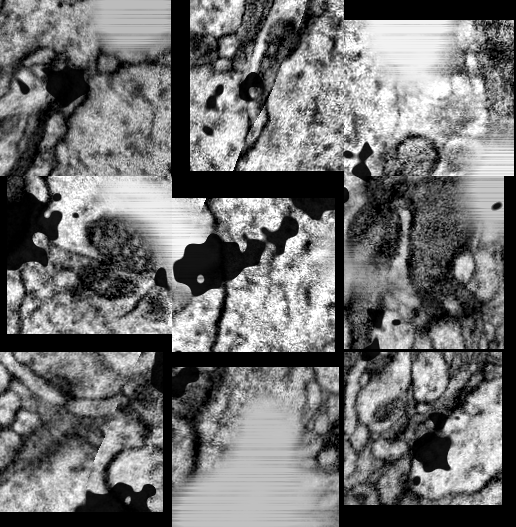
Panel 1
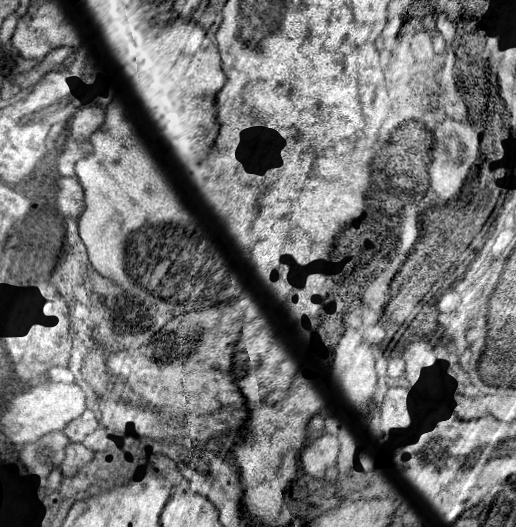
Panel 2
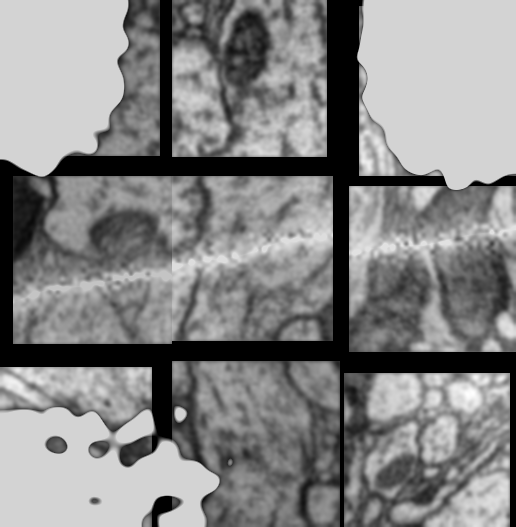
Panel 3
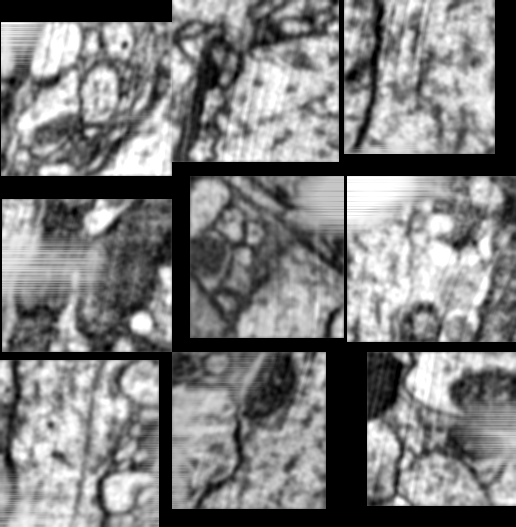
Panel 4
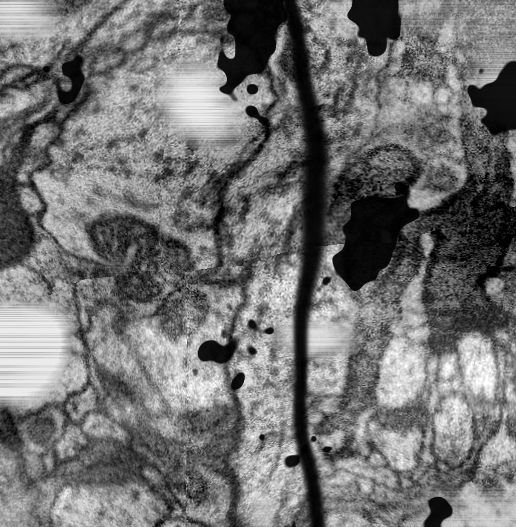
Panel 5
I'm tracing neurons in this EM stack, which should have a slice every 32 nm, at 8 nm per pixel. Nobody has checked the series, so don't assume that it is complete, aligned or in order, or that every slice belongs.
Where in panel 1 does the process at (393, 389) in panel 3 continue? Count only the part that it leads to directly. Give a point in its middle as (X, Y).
(391, 341)

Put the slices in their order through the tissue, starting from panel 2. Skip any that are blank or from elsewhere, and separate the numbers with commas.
2, 5, 1, 4, 3

